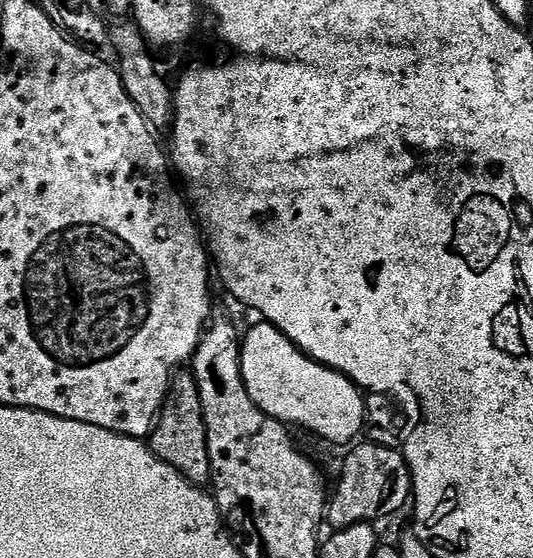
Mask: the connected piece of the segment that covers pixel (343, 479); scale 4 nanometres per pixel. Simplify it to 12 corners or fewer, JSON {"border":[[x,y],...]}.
{"border":[[363,441],[348,451],[325,523],[374,524],[408,506],[402,450]]}

